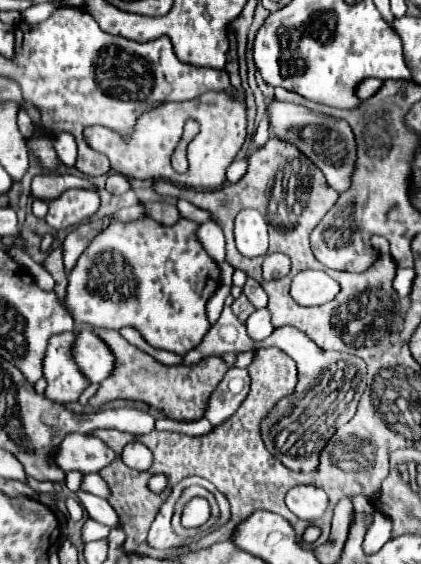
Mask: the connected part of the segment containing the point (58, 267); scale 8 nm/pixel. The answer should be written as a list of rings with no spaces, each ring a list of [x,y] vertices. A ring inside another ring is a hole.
[[[54,248],[48,258],[44,260],[44,268],[52,274],[52,278],[56,280],[56,286],[54,286],[54,292],[60,296],[60,300],[64,302],[64,294],[66,294],[66,272],[64,272],[64,264],[62,264],[62,250],[60,248]]]

